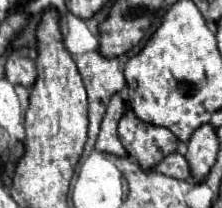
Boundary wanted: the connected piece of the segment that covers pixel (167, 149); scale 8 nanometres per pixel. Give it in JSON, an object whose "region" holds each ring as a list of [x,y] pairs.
{"region":[[[127,111],[119,121],[119,139],[127,153],[139,161],[143,171],[151,171],[159,161],[177,151],[177,137],[165,129],[139,121]]]}

